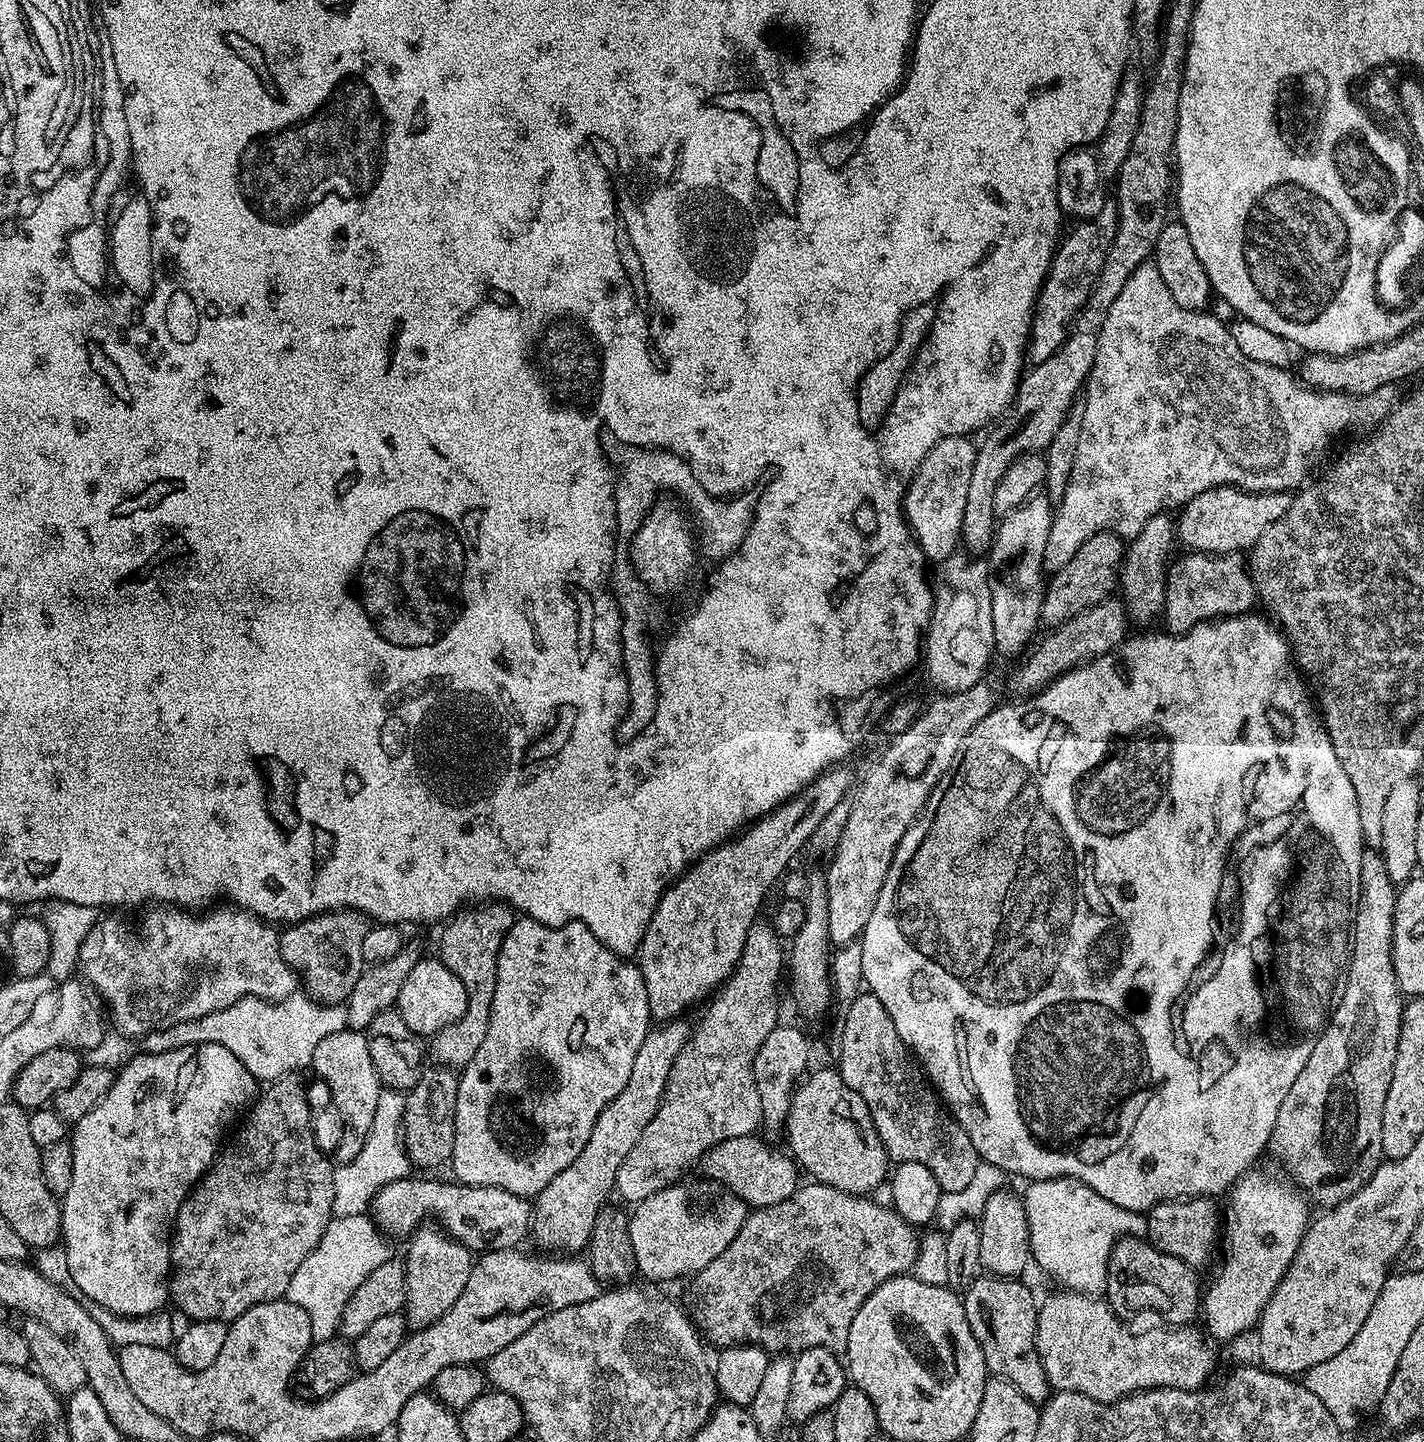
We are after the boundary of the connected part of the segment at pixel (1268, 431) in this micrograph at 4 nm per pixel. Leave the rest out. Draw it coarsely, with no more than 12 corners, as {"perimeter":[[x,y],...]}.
{"perimeter":[[1138,266],[1045,573],[1202,490],[1291,493],[1398,403],[1309,388]]}

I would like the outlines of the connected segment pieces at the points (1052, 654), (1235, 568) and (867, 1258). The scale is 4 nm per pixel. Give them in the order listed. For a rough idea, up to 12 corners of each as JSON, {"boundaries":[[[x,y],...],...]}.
{"boundaries":[[[1116,598],[1053,627],[1009,690],[1031,697],[1119,648],[1130,628]],[[1191,550],[1166,573],[1172,634],[1257,603],[1240,552]],[[808,1182],[695,1273],[717,1349],[847,1349],[917,1229]]]}

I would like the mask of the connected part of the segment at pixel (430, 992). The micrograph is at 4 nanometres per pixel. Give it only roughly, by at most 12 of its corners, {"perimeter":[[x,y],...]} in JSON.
{"perimeter":[[440,959],[406,974],[394,1008],[431,1038],[466,1014],[466,986]]}

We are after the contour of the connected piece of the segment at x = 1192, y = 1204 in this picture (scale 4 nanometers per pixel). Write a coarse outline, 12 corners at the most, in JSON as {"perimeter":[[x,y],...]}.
{"perimeter":[[1210,1196],[1148,1209],[1147,1241],[1200,1270],[1217,1251]]}

